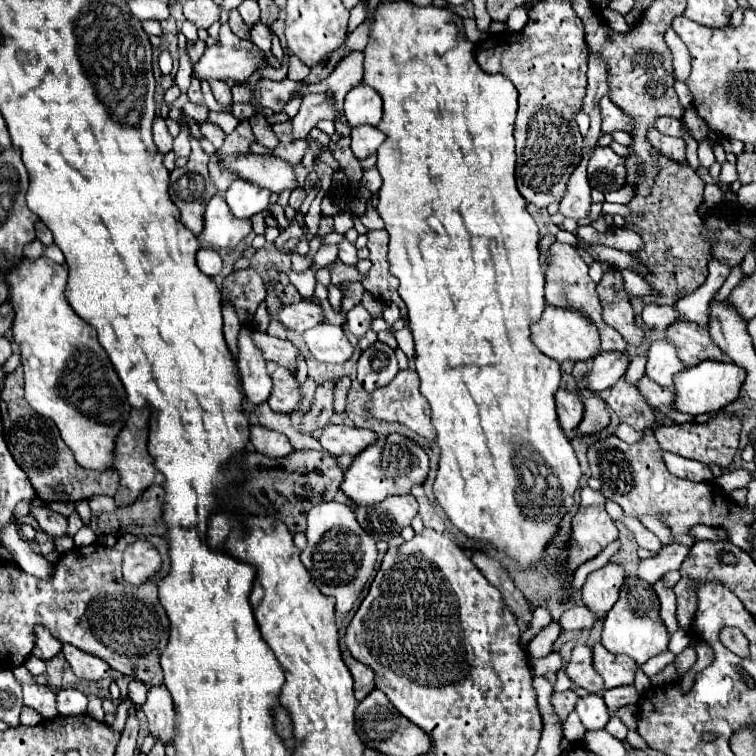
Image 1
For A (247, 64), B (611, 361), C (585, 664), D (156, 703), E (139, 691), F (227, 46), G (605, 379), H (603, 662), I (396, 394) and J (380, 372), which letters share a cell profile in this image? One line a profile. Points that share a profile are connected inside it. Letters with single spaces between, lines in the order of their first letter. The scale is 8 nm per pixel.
A F
B G
C
D
E
H
I
J

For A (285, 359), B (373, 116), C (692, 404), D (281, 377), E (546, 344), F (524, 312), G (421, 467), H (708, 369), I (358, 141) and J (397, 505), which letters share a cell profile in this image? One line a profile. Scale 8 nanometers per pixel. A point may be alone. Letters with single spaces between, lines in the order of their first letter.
A
B
C H
D
E
F
G
I
J

